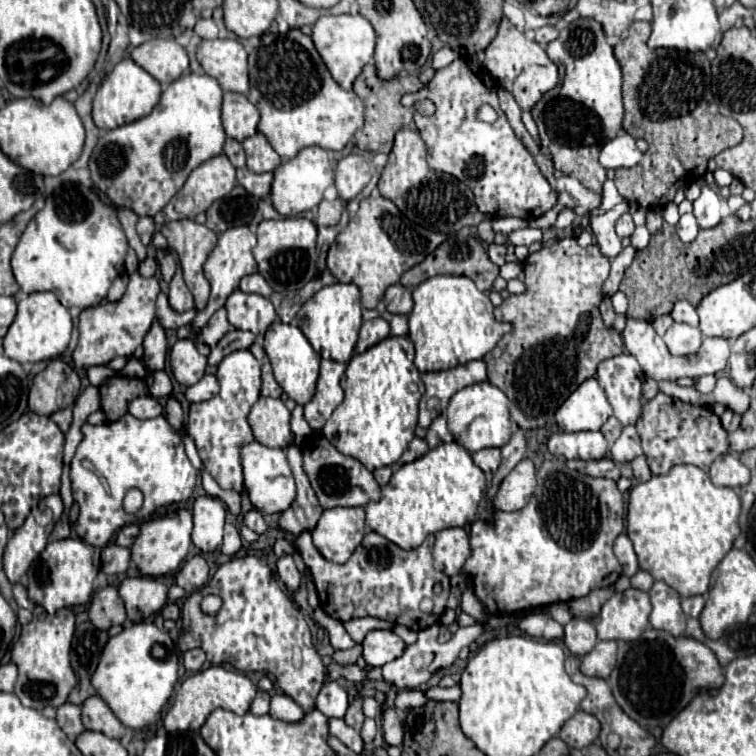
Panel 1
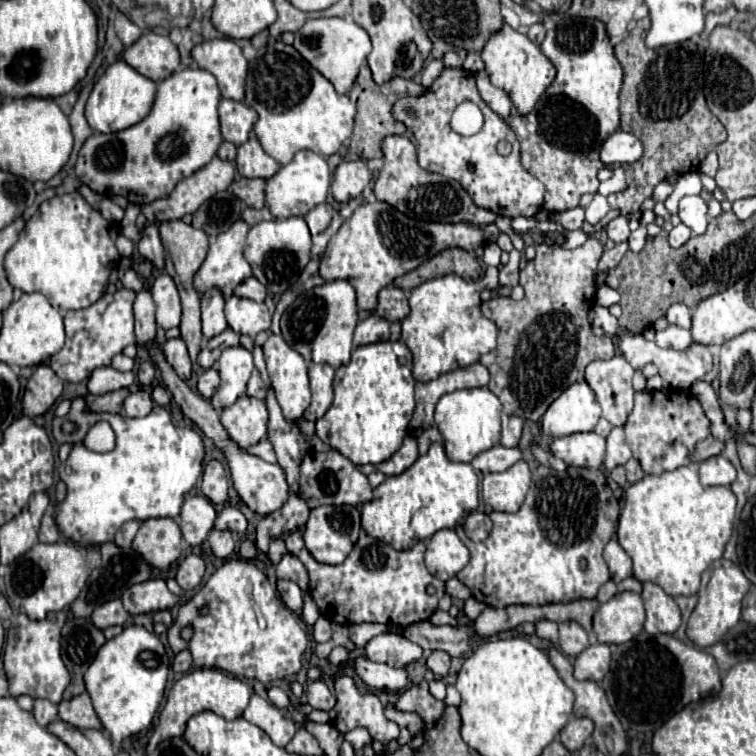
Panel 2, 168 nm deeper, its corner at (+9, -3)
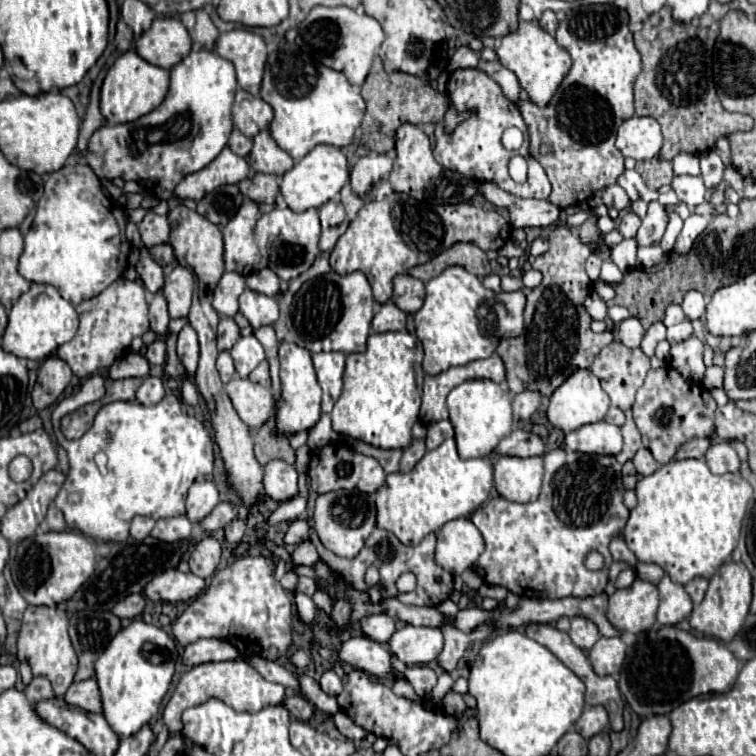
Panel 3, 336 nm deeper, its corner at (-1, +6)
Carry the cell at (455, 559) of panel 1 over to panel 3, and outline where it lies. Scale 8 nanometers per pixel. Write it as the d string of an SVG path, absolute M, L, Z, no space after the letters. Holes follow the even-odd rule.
M470 519L448 521L438 533L436 563L450 573L470 569L482 551L484 539Z

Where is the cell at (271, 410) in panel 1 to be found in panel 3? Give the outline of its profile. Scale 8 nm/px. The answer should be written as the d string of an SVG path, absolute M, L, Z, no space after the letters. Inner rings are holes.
M234 377L230 383L224 385L238 417L256 433L270 417L274 407L274 397L270 389L262 387L260 383L252 383L250 379Z

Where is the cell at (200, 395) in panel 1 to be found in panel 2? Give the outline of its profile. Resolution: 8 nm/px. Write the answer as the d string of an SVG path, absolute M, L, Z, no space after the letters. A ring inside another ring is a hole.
M208 368L204 370L204 374L198 378L198 392L204 396L204 398L212 398L218 390L218 384L220 384L220 376L214 368Z

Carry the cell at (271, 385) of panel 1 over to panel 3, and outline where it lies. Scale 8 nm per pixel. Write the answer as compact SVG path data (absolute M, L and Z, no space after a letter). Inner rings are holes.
M264 359L248 377L250 381L256 381L256 383L262 383L264 387L270 387L270 375L268 375L268 361Z

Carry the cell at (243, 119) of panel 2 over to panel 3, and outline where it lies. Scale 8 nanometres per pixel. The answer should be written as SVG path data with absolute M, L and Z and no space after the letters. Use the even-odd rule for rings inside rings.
M242 89L236 91L236 101L232 107L232 121L234 121L234 127L238 127L246 137L254 137L258 131L266 129L272 117L274 117L272 107L266 101Z

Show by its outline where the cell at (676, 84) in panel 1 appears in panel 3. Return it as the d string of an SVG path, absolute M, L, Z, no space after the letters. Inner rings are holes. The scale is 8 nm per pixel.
M668 7L652 13L644 21L642 31L634 33L636 49L642 55L642 71L634 85L636 115L656 119L664 135L662 151L650 163L636 163L636 169L650 189L672 183L672 159L678 153L688 151L692 155L702 155L710 151L720 137L734 131L748 131L754 123L750 115L726 111L716 97L712 79L714 41L716 33L712 29L694 27L692 23L674 23Z

